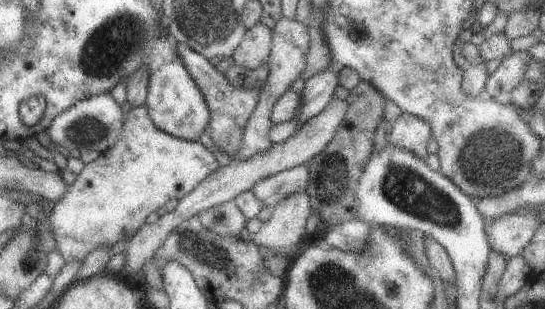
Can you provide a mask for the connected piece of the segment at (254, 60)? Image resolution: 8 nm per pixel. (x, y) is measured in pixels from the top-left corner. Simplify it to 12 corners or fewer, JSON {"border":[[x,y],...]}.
{"border":[[260,21],[232,53],[245,69],[268,61],[272,29]]}

